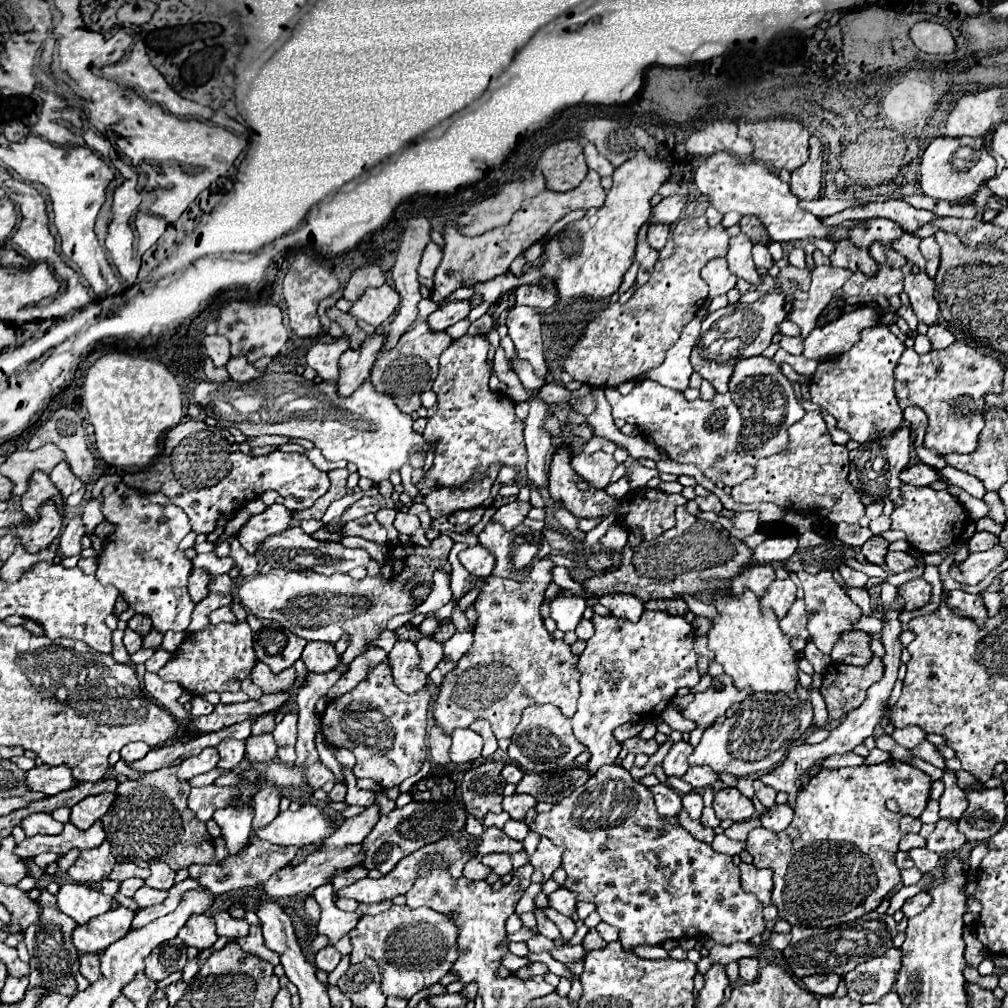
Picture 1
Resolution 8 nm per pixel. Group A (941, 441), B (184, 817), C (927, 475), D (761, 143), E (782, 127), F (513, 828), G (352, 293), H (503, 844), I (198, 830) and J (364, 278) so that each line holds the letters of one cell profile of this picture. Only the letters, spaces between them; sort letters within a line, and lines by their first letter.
A
B I
C
D E
F
G J
H

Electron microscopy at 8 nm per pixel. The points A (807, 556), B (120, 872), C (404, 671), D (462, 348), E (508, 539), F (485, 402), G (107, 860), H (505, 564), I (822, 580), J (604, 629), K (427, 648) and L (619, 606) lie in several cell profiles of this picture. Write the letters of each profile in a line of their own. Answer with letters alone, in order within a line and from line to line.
A
B
C
D F
E H
G
I
J
K
L

